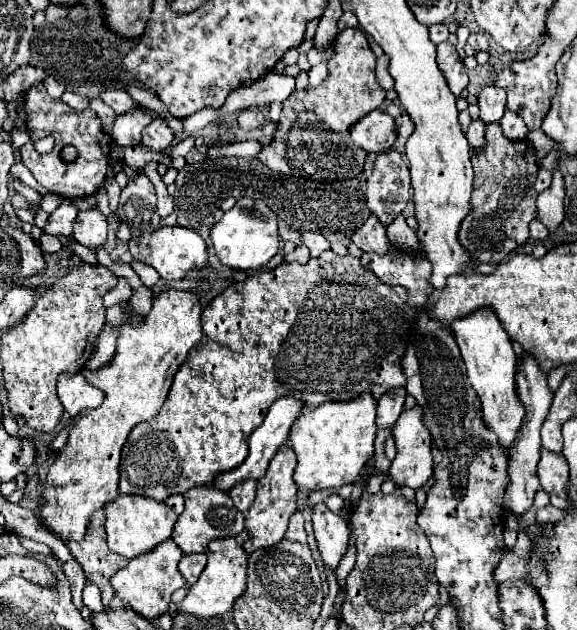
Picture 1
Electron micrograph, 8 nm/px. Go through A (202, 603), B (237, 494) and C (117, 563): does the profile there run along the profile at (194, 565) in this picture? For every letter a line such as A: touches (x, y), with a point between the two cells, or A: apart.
A: touches (201, 572)
B: apart
C: apart

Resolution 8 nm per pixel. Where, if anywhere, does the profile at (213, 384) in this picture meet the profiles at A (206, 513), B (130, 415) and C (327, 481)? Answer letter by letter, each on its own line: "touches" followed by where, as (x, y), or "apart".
A: touches (197, 485)
B: touches (162, 404)
C: touches (345, 400)

